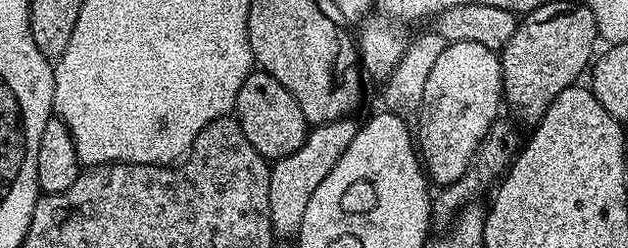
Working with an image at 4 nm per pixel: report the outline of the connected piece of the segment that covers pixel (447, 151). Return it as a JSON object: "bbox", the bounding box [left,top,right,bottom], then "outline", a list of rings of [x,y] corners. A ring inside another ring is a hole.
{"bbox":[415,42,503,186],"outline":[[[479,42],[446,43],[443,54],[431,66],[431,74],[423,90],[423,102],[415,123],[415,144],[423,161],[424,171],[434,185],[444,186],[455,182],[465,175],[469,162],[477,153],[493,121],[498,119],[497,112],[503,108],[503,89],[501,86],[501,58],[494,49],[479,46]]]}

